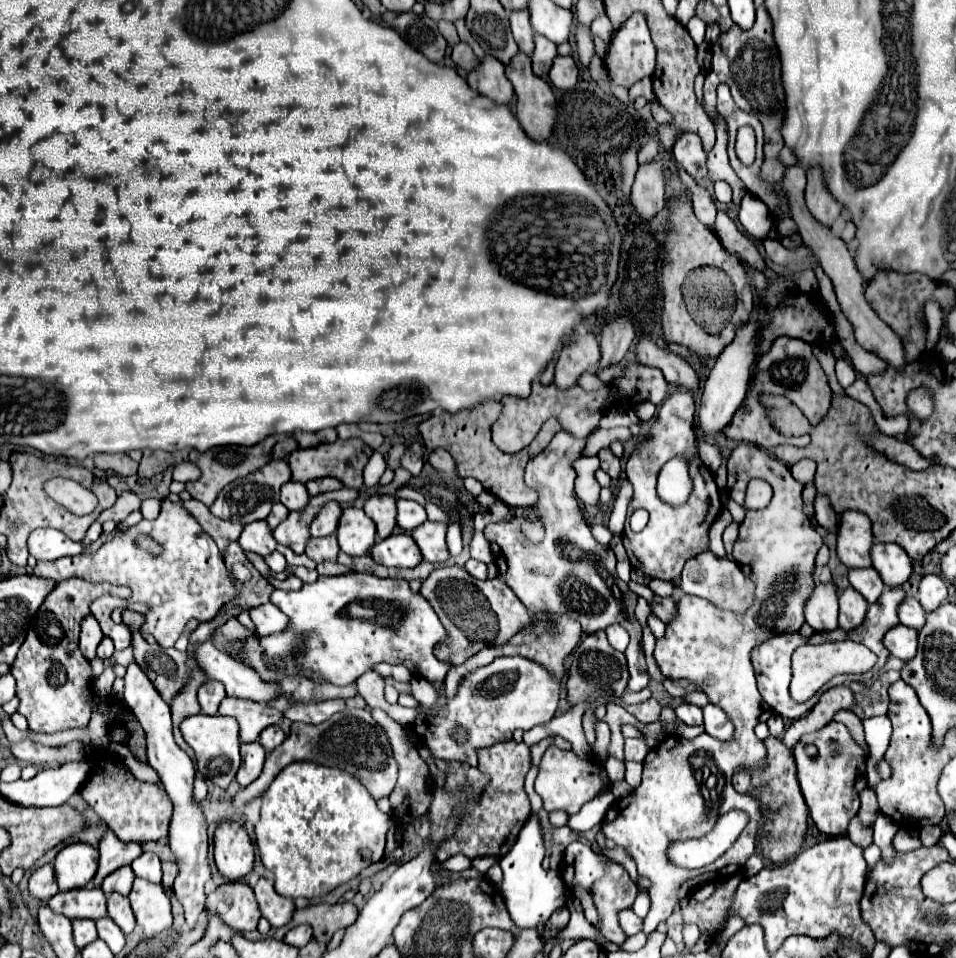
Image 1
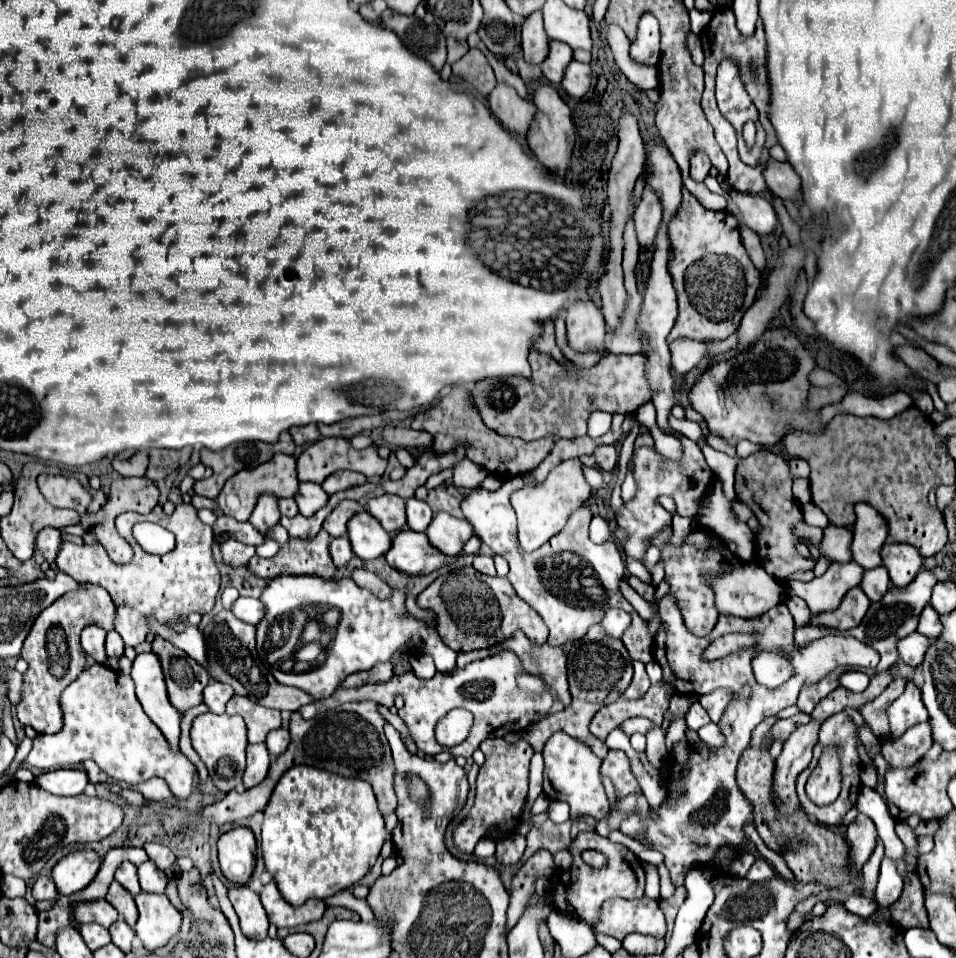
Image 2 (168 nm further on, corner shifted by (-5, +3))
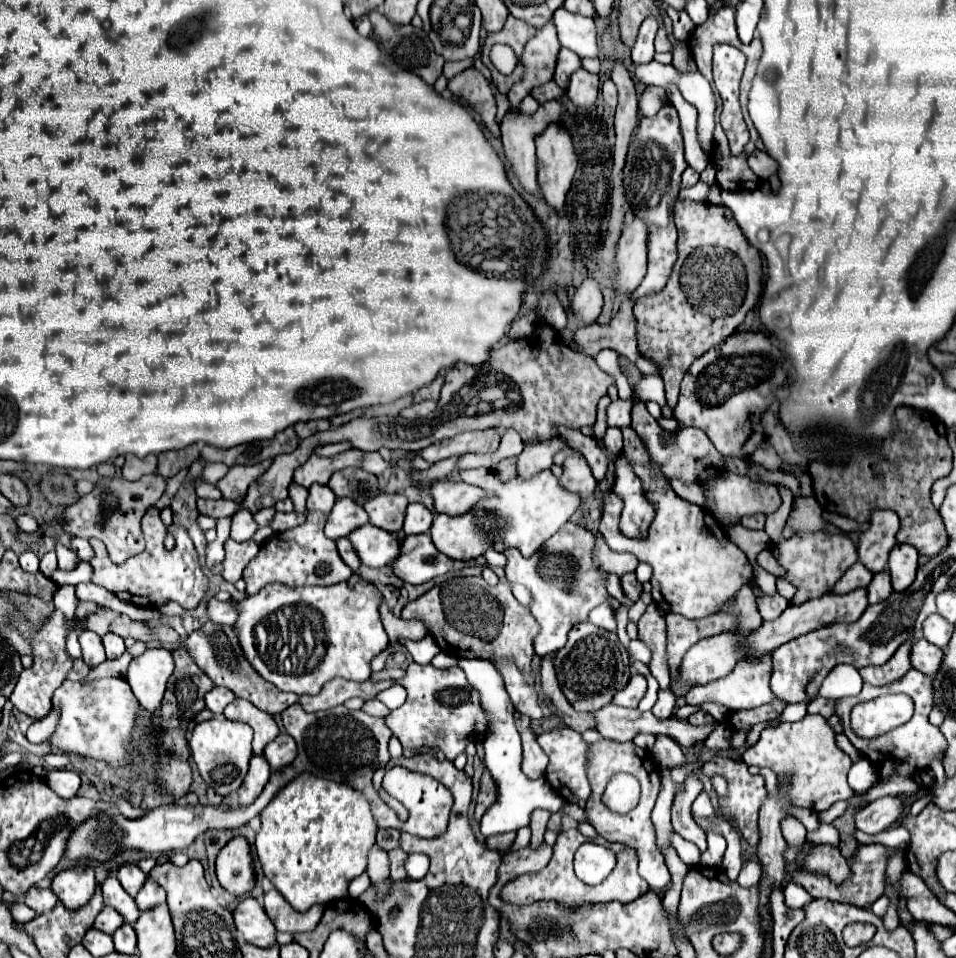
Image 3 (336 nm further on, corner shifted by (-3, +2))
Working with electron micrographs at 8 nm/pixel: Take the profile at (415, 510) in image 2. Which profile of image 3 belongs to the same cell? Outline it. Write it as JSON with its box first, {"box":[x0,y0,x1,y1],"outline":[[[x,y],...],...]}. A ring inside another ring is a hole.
{"box":[403,503,433,535],"outline":[[[409,503],[407,515],[405,515],[405,525],[403,525],[405,535],[427,533],[431,523],[433,523],[433,513],[423,503]]]}

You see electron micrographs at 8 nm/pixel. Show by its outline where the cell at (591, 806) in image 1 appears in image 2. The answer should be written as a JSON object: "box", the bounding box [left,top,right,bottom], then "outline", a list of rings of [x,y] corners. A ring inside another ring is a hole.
{"box":[547,800,570,822],"outline":[[[551,800],[549,802],[549,808],[547,808],[547,814],[549,814],[549,820],[553,822],[563,822],[570,819],[570,808],[565,802],[559,802],[559,800]]]}

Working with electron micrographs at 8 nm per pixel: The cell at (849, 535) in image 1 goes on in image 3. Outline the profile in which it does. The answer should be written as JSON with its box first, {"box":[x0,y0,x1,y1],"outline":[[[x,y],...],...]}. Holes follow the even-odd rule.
{"box":[857,509,899,573],"outline":[[[875,509],[869,519],[869,529],[861,533],[857,555],[859,561],[871,571],[879,573],[887,565],[889,551],[893,549],[895,533],[899,531],[899,517],[889,509]]]}

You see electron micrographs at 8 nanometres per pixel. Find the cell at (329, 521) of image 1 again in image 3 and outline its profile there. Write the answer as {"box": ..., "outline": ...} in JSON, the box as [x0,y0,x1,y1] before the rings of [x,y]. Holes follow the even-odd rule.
{"box":[325,497,369,541],"outline":[[[343,497],[337,499],[331,513],[327,515],[327,523],[325,523],[325,535],[333,541],[337,541],[339,537],[347,537],[353,529],[365,525],[369,521],[365,509],[361,505],[357,505],[351,497]]]}

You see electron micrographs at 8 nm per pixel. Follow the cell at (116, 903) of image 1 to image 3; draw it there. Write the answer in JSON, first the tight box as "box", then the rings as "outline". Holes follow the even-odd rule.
{"box":[101,877,139,923],"outline":[[[107,877],[101,885],[103,889],[103,899],[105,905],[113,907],[115,911],[119,911],[125,919],[125,923],[135,923],[139,917],[139,907],[135,903],[135,899],[121,887],[121,883],[117,881],[117,877]]]}

